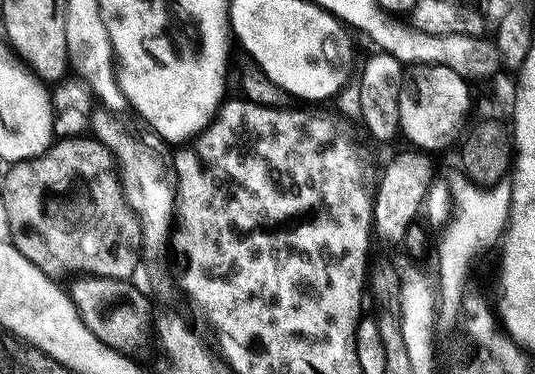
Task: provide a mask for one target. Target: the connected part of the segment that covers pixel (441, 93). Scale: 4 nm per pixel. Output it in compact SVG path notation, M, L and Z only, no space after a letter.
M423 65L419 70L422 71L414 78L414 91L411 94L410 91L404 92L400 96L401 133L406 134L407 140L414 145L411 147L419 151L446 150L453 144L454 137L456 142L467 125L466 113L470 110L467 79L447 66Z

